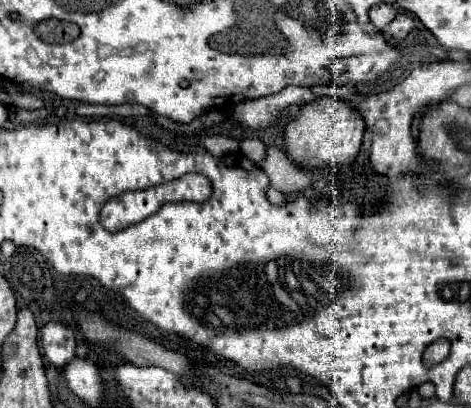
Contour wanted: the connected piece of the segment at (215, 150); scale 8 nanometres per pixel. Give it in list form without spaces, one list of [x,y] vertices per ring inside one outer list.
[[[209,135],[203,139],[203,147],[213,155],[223,155],[223,153],[239,151],[239,141],[227,135]]]

